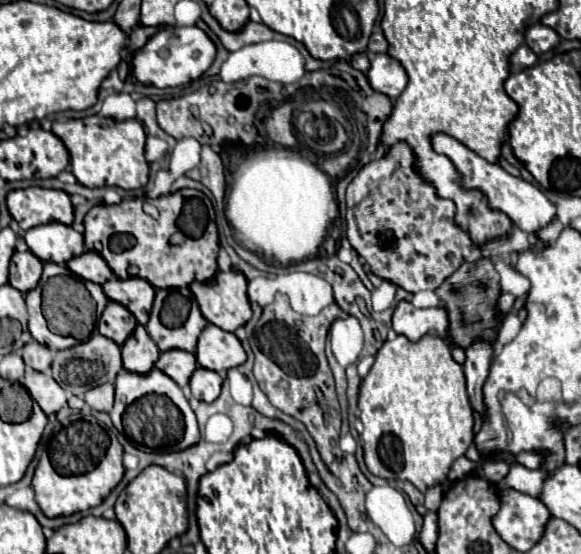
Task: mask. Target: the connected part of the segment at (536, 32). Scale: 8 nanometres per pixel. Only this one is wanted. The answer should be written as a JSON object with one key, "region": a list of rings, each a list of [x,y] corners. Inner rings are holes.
{"region":[[[534,24],[532,28],[526,30],[526,44],[536,52],[536,54],[544,54],[552,48],[556,48],[560,42],[558,32],[554,32],[550,26],[544,24]]]}

